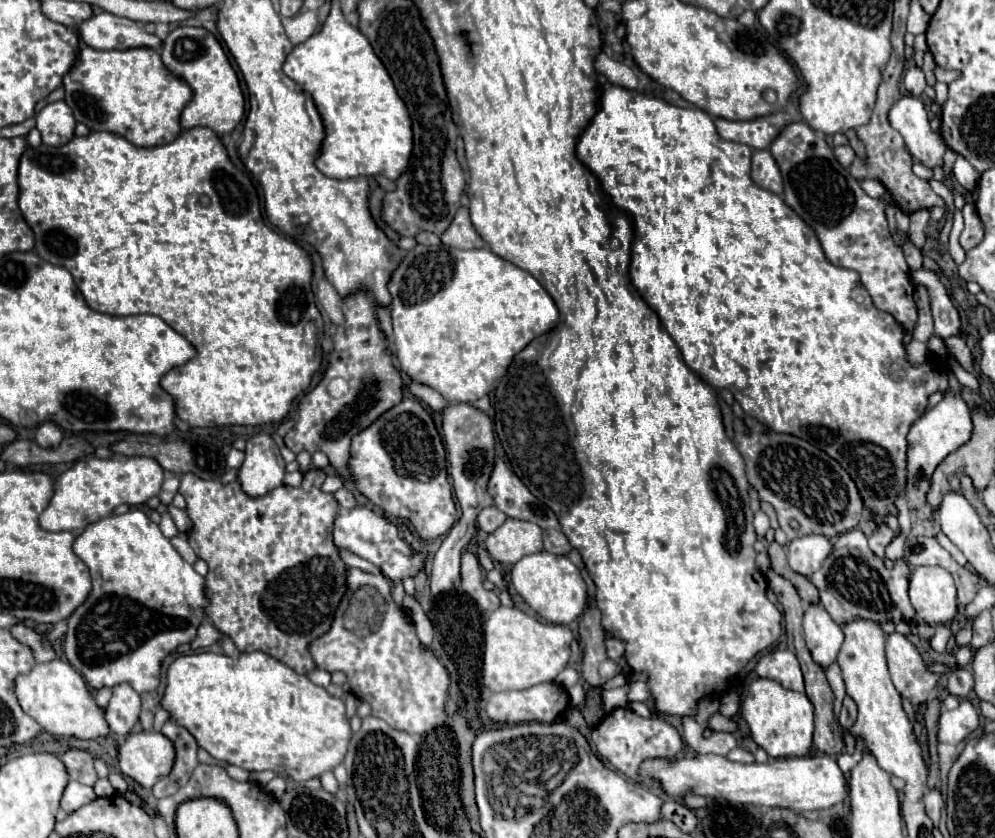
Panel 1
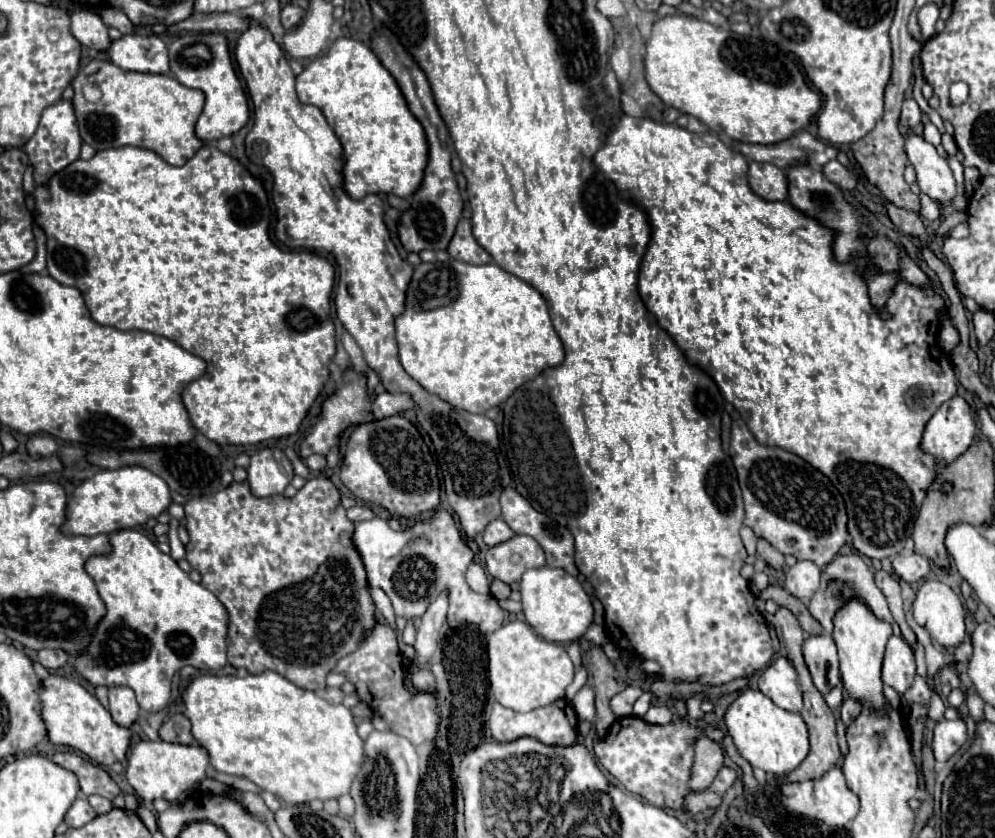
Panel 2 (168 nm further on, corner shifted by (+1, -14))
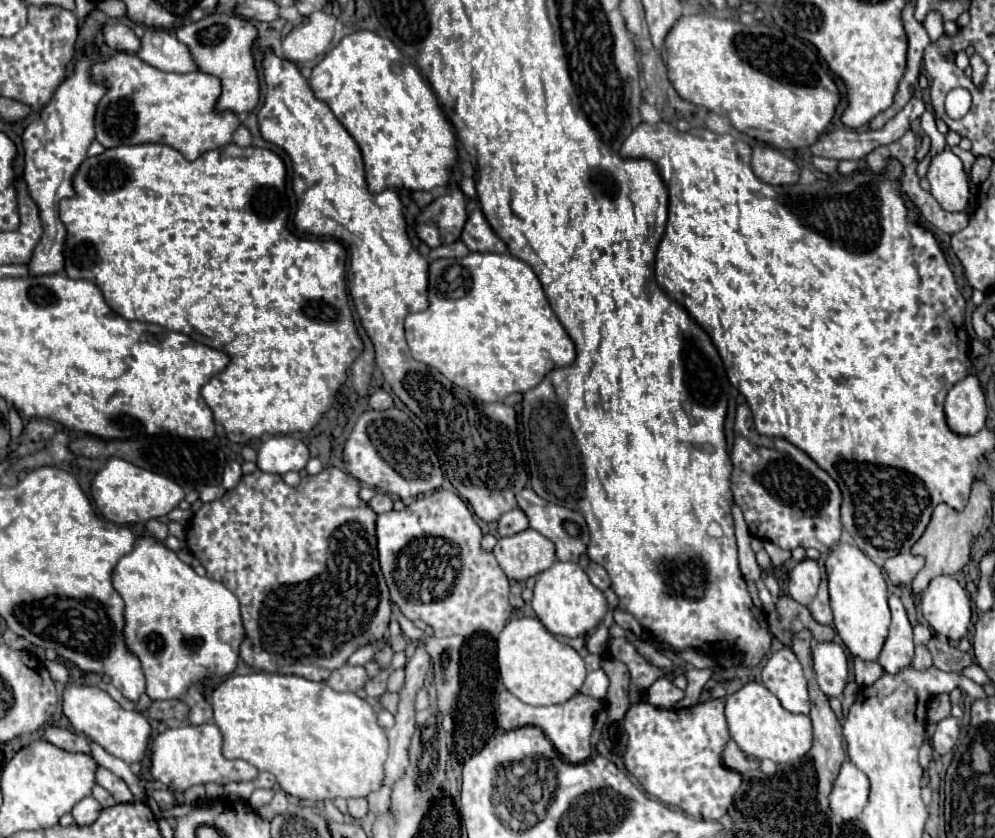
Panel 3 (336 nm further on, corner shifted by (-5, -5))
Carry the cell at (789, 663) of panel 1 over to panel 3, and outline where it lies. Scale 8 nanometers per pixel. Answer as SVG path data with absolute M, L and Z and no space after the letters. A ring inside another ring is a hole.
M783 646L769 658L761 672L761 680L789 712L809 714L807 682L791 646Z

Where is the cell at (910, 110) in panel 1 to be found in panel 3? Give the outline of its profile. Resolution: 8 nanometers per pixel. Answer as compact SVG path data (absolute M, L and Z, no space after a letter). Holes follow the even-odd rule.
M943 150L931 158L927 180L931 184L933 198L941 204L943 210L965 210L969 200L969 184L961 160L951 150Z

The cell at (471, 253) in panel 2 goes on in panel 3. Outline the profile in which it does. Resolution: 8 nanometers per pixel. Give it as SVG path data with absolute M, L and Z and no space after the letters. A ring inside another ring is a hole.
M475 208L469 214L461 240L471 252L507 252L505 242L495 236L495 232L487 224L481 208Z

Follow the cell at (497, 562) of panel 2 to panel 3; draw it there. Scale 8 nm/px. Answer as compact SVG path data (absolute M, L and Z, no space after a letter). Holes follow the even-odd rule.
M527 528L519 534L499 538L493 554L509 580L525 582L553 564L555 546L537 530Z

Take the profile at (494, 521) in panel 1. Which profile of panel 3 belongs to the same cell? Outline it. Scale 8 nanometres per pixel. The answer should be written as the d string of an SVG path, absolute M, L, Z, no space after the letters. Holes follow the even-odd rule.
M519 508L505 512L505 514L499 518L499 522L497 522L497 532L499 532L499 536L513 536L513 534L523 532L523 530L527 530L527 528L529 528L527 516L525 516Z

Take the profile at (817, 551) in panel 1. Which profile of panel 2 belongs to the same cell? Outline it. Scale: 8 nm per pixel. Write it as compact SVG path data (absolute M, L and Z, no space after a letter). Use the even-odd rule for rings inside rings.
M797 561L785 573L785 589L801 601L809 601L819 589L821 569L811 561Z

